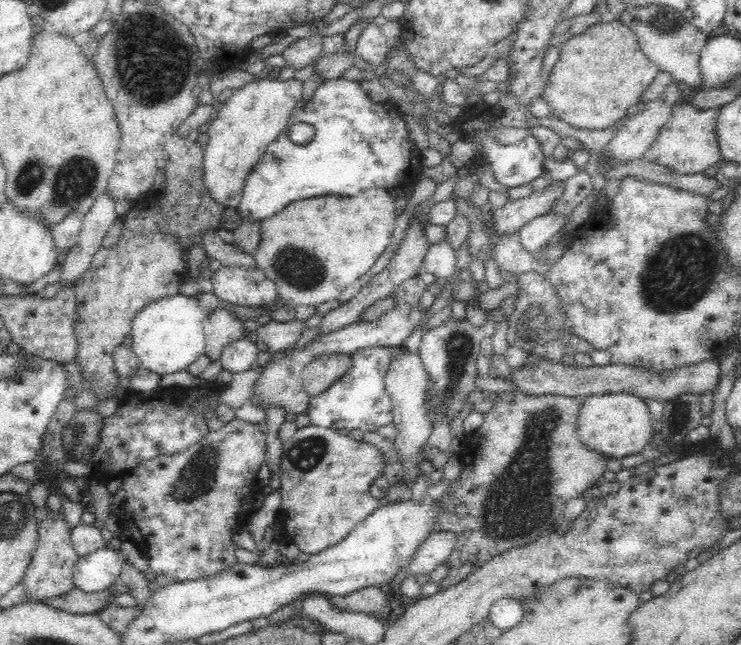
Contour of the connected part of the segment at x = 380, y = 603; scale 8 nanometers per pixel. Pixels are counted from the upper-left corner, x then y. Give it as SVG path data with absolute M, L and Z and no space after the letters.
M372 586L346 596L328 597L342 611L363 612L381 617L387 614L390 603L389 595L384 593L379 586Z

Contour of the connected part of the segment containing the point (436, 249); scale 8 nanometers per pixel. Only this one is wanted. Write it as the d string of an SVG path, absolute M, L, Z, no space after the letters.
M440 241L438 244L432 244L424 255L417 276L430 273L436 278L450 279L456 276L455 258L455 252L450 243Z

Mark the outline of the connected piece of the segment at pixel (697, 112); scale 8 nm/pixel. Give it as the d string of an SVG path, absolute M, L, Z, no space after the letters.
M687 101L678 102L673 106L668 122L660 129L652 146L645 152L645 157L680 174L703 172L718 163L723 158L714 131L718 110L720 107L702 109Z

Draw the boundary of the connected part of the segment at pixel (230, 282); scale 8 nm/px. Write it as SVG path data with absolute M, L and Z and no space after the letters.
M226 267L213 272L214 294L219 302L242 307L271 308L280 304L276 285L257 267Z

